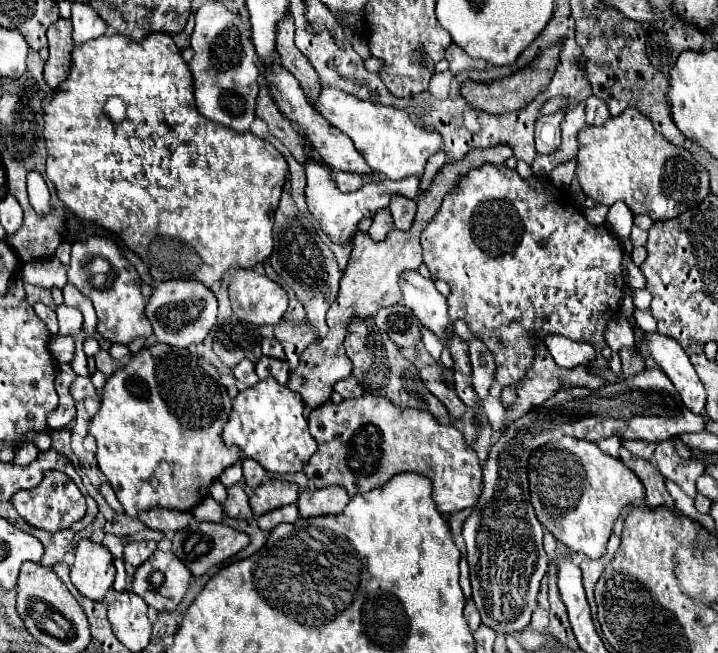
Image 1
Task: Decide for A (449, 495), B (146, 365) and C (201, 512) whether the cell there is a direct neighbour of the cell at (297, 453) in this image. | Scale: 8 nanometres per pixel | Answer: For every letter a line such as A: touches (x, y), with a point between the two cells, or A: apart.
A: touches (315, 441)
B: touches (222, 431)
C: apart

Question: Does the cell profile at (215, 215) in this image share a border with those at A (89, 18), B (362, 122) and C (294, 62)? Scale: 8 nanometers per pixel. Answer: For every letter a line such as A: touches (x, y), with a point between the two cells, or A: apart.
A: touches (91, 39)
B: apart
C: apart

